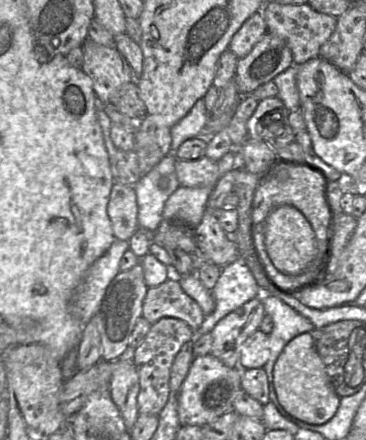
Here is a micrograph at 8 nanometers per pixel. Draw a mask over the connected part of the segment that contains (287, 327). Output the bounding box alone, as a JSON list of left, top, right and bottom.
[261,295,315,389]

